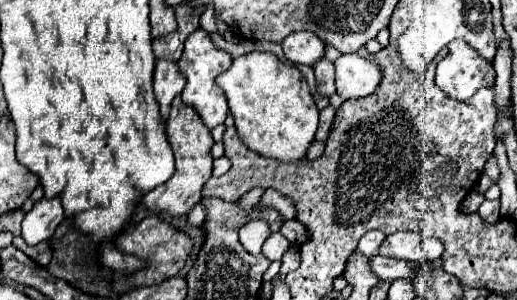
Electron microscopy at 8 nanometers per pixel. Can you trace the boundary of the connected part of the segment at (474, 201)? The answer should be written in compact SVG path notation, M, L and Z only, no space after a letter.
M475 190L469 192L467 198L463 200L463 212L467 212L467 214L469 214L469 212L477 212L477 208L481 206L483 200L485 200L485 198L483 198L481 192L475 192Z

